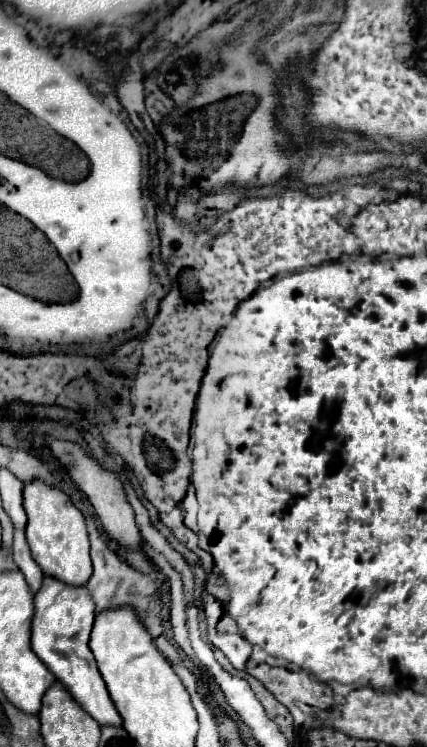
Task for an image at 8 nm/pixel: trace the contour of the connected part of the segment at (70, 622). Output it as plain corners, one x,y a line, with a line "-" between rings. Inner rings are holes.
49,576
43,578
39,594
35,594
35,616
33,616
33,638
31,646
47,670
61,682
71,698
99,724
99,726
121,726
121,716
115,710
105,682
97,670
95,658
89,648
91,630
95,624
95,604
85,588
61,586
59,580

